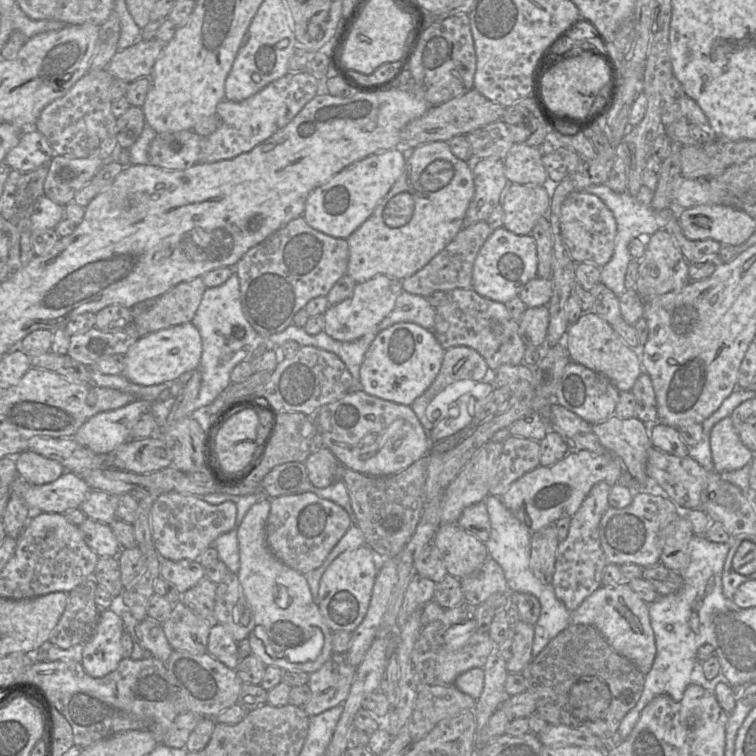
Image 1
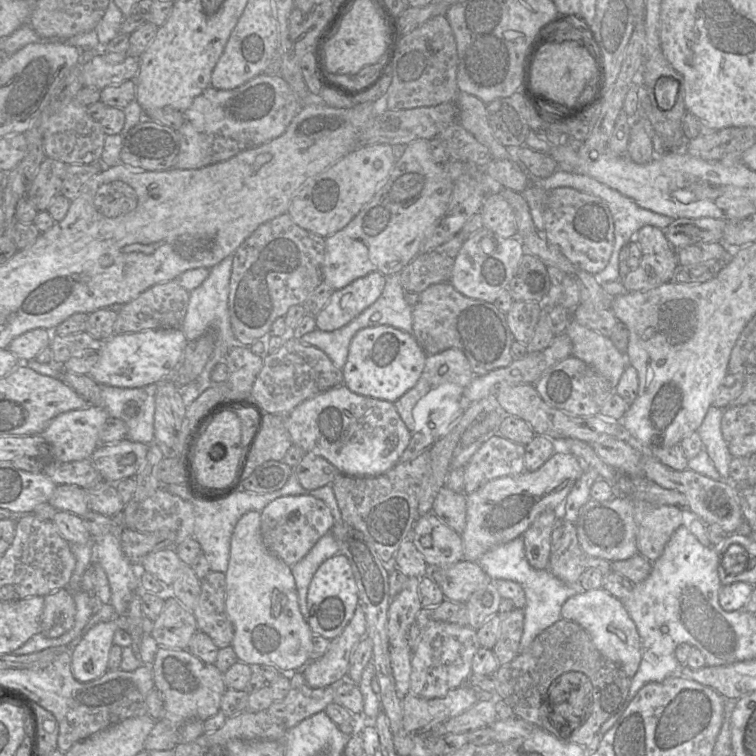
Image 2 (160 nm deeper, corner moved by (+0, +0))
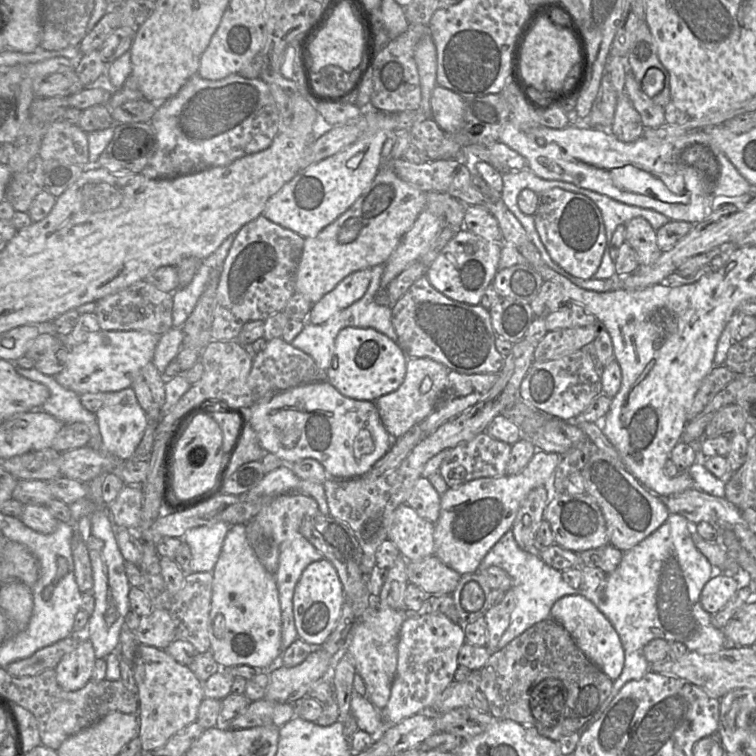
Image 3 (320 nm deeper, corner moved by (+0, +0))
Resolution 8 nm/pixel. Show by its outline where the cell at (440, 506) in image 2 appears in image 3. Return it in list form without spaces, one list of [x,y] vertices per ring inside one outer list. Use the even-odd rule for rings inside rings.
[[[420,477],[416,481],[406,504],[412,507],[422,518],[435,523],[440,514],[441,495],[428,478]]]

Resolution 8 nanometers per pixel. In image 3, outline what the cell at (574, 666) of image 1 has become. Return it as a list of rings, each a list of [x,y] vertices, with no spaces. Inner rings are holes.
[[[549,617],[541,622],[534,624],[532,627],[524,631],[521,635],[514,638],[502,649],[493,652],[486,664],[480,670],[479,691],[481,691],[489,704],[489,713],[497,719],[512,720],[524,726],[530,726],[546,738],[558,741],[563,737],[569,736],[577,732],[588,720],[592,719],[596,714],[602,714],[605,706],[605,700],[610,695],[613,687],[613,680],[610,679],[598,666],[590,661],[585,654],[578,648],[569,632],[553,618]]]

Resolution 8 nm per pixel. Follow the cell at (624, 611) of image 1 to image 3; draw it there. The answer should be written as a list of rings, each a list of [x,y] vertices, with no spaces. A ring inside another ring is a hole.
[[[567,595],[558,599],[551,608],[551,618],[560,623],[572,636],[578,648],[610,679],[622,673],[625,654],[620,637],[606,616],[582,595]]]

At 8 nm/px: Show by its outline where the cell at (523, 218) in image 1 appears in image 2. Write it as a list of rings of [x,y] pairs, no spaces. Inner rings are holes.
[[[500,193],[486,197],[480,213],[483,219],[483,227],[504,238],[518,237],[513,210]]]

